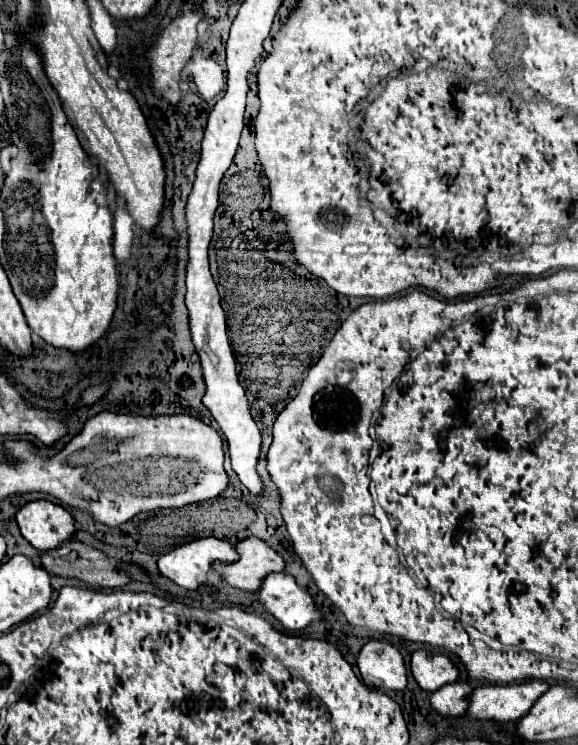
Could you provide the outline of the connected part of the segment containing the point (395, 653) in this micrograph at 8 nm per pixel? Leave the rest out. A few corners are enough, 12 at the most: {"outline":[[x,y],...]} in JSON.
{"outline":[[368,641],[358,667],[378,691],[408,683],[400,651],[386,641]]}

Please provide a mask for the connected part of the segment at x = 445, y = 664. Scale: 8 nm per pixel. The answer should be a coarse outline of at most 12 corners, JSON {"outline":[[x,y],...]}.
{"outline":[[416,651],[410,665],[430,693],[454,683],[458,667],[444,653]]}

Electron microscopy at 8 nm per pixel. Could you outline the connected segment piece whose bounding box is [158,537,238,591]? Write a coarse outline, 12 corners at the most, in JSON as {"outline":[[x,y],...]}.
{"outline":[[204,537],[162,555],[160,573],[188,591],[208,585],[232,543]]}

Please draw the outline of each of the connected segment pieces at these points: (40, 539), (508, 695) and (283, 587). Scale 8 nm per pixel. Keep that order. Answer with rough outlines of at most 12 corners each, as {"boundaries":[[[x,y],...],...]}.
{"boundaries":[[[50,501],[26,503],[16,521],[42,553],[76,533],[74,517]],[[532,679],[480,687],[470,697],[474,719],[516,721],[550,683]],[[268,575],[256,595],[286,629],[322,619],[292,575]]]}

